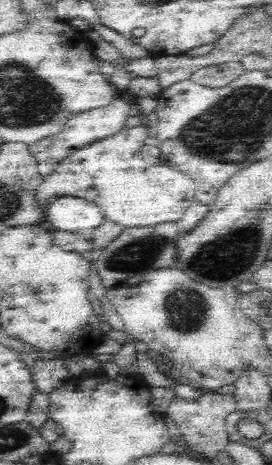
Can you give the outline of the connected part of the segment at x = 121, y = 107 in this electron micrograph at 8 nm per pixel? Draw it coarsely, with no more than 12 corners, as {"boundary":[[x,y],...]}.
{"boundary":[[131,104],[76,114],[59,134],[29,146],[40,176],[91,142],[119,134]]}

